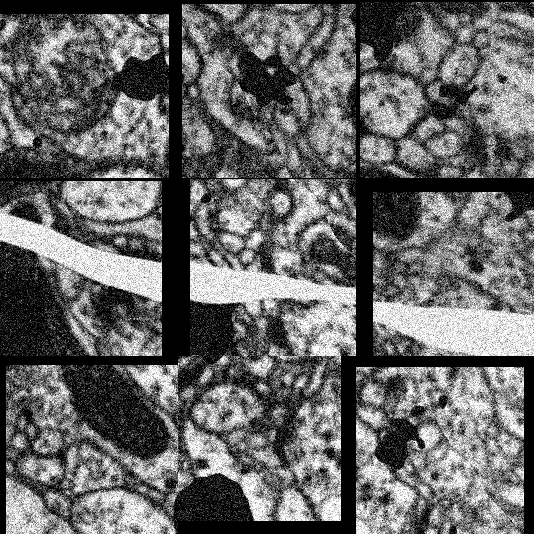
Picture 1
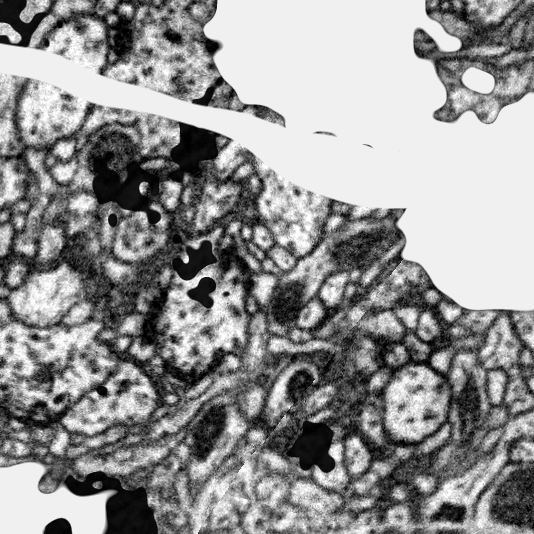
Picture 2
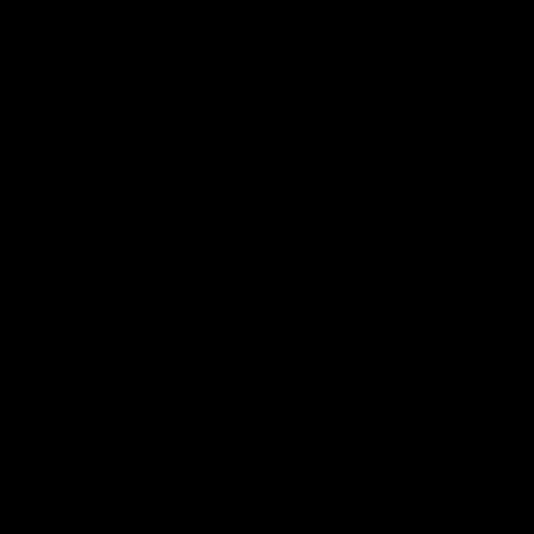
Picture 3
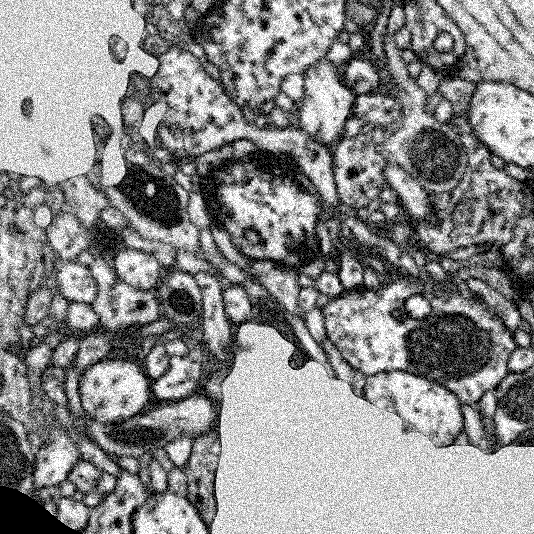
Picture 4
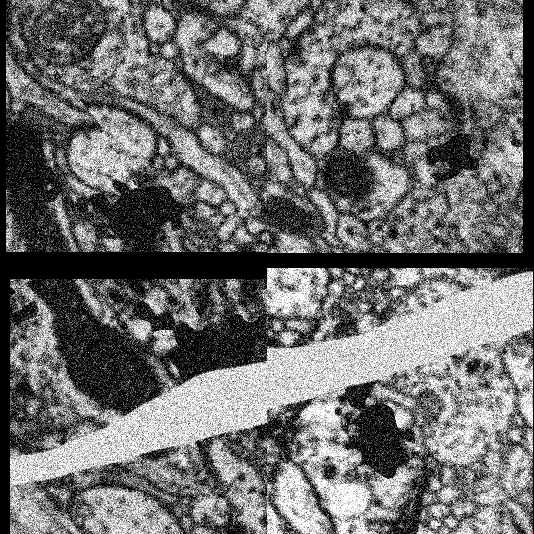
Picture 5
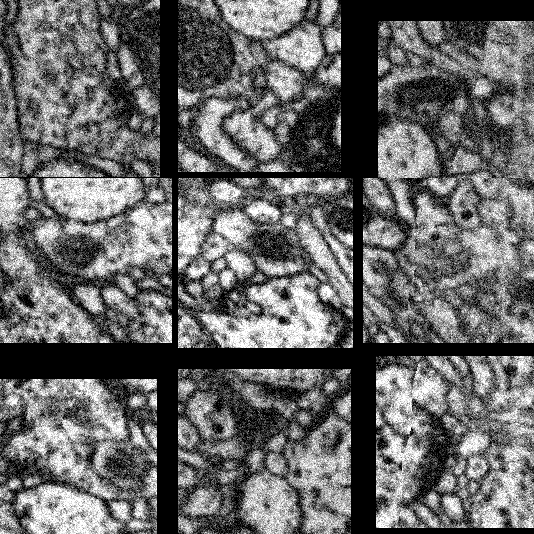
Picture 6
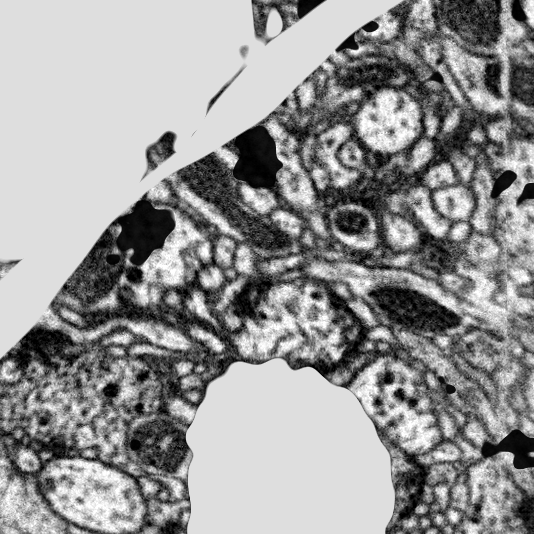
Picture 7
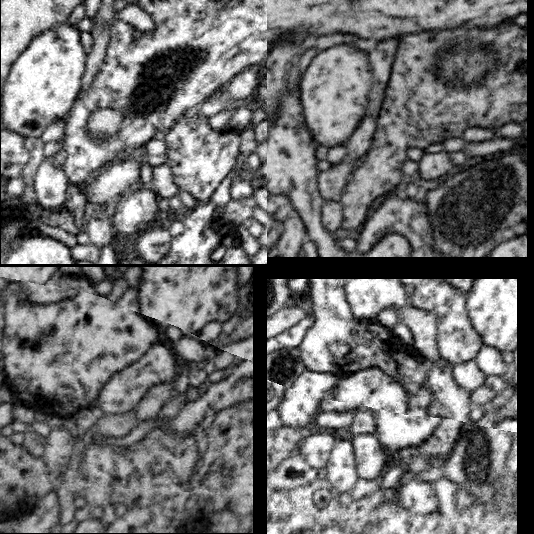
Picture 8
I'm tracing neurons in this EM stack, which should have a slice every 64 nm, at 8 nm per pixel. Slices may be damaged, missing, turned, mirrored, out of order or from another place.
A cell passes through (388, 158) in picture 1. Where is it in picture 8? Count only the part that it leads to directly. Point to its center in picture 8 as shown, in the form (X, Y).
(311, 388)

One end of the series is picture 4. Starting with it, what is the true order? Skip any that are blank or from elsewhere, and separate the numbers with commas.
4, 7, 2, 6, 8, 5, 1

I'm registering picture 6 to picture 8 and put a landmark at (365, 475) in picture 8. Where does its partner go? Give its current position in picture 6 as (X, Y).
(479, 162)

